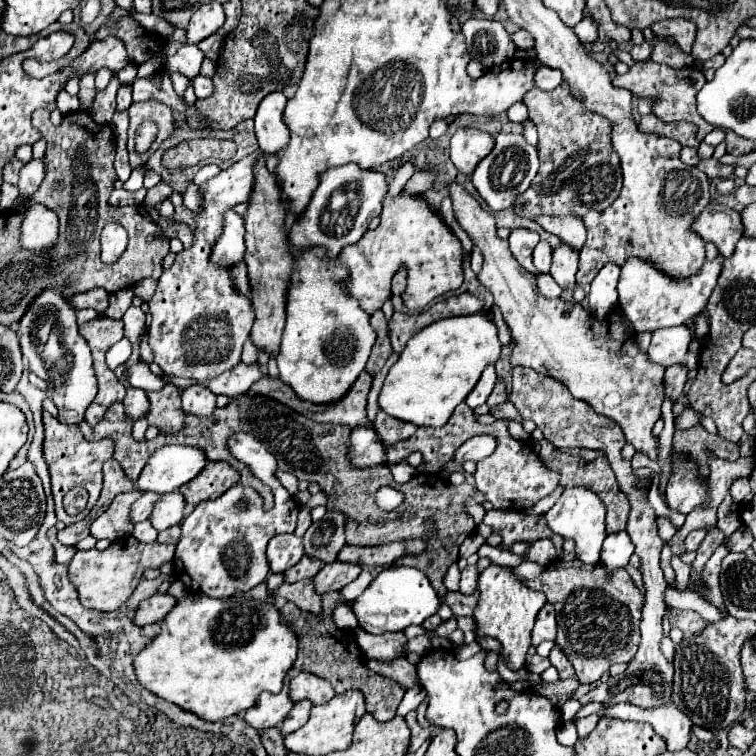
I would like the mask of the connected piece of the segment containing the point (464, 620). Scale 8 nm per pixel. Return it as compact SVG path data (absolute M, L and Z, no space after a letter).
M461 616L457 618L458 627L464 632L462 645L469 644L476 639L476 623L473 616Z

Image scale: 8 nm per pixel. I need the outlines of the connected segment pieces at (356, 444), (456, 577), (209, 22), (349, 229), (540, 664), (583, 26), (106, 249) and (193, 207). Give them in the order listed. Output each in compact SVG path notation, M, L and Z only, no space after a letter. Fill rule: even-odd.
M356 427L350 433L350 447L348 447L348 459L354 467L370 467L386 461L386 447L380 443L374 429L368 427Z
M452 565L444 577L444 585L448 591L458 591L458 583L460 583L460 571L456 565Z
M218 1L202 5L190 19L188 25L188 41L190 43L200 43L208 35L216 33L224 23L224 11Z
M348 163L336 169L329 169L320 175L320 183L314 191L314 197L310 199L308 207L302 211L302 215L298 215L298 219L294 219L290 231L288 231L288 239L294 247L294 251L306 251L310 247L324 247L328 257L336 257L340 253L342 247L356 243L368 229L368 223L382 211L382 201L384 195L388 193L388 179L382 171L374 171L374 169L360 169L356 163ZM330 197L336 197L338 203L332 203Z
M531 645L526 655L525 666L530 673L540 675L551 666L551 663L548 658L540 657L536 651L536 647Z
M588 15L574 27L574 33L578 35L578 39L580 39L584 45L598 39L598 35L596 35L596 23L594 23Z
M114 223L106 225L100 236L101 259L106 264L112 264L118 260L126 249L126 235L124 227L118 227Z
M194 183L188 185L188 189L184 193L184 205L190 211L194 211L196 215L200 215L204 211L204 195L202 195L202 191L200 191L198 185L194 185Z

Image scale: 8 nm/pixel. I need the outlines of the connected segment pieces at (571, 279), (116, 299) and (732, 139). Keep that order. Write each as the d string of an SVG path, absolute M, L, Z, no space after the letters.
M558 243L558 247L552 253L550 275L562 289L574 289L576 271L578 271L578 251L574 251L564 243Z
M120 289L116 293L110 295L110 305L106 309L106 317L112 317L112 319L122 319L122 315L126 313L126 309L132 305L132 289Z
M724 129L724 133L726 133L726 145L728 145L728 153L732 153L732 155L744 155L744 153L748 153L752 147L752 143L750 141L746 141L746 139L742 139L740 135L736 135L736 133L732 133L730 129Z

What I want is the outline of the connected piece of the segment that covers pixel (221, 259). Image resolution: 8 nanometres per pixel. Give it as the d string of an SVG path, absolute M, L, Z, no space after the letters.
M228 211L224 219L224 233L214 245L214 263L222 267L230 267L234 263L244 261L244 253L246 253L244 233L246 233L244 219L238 213Z

